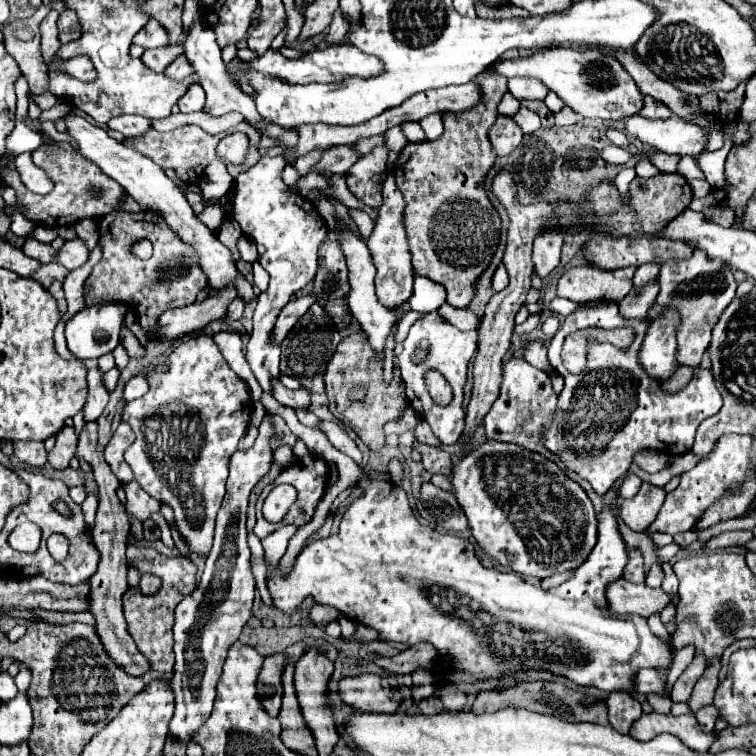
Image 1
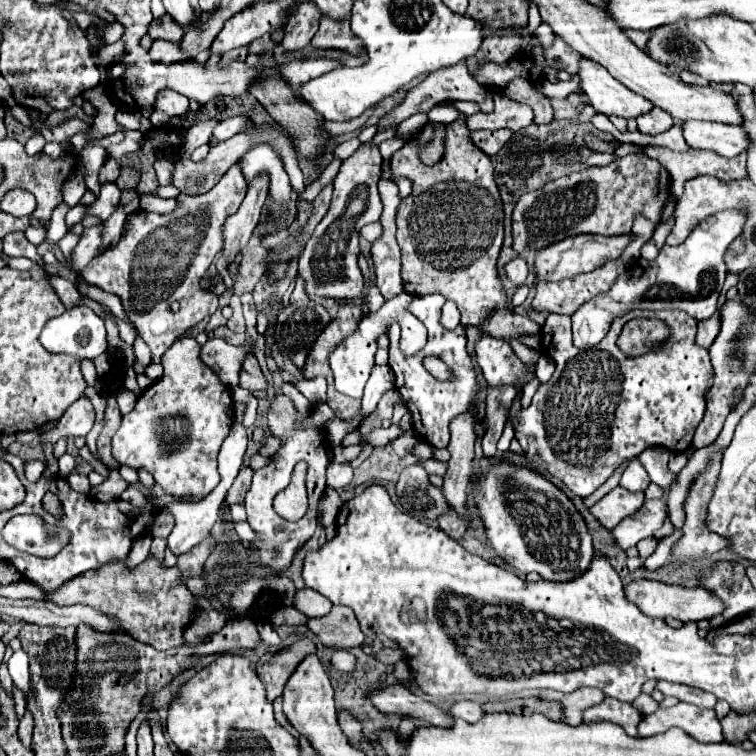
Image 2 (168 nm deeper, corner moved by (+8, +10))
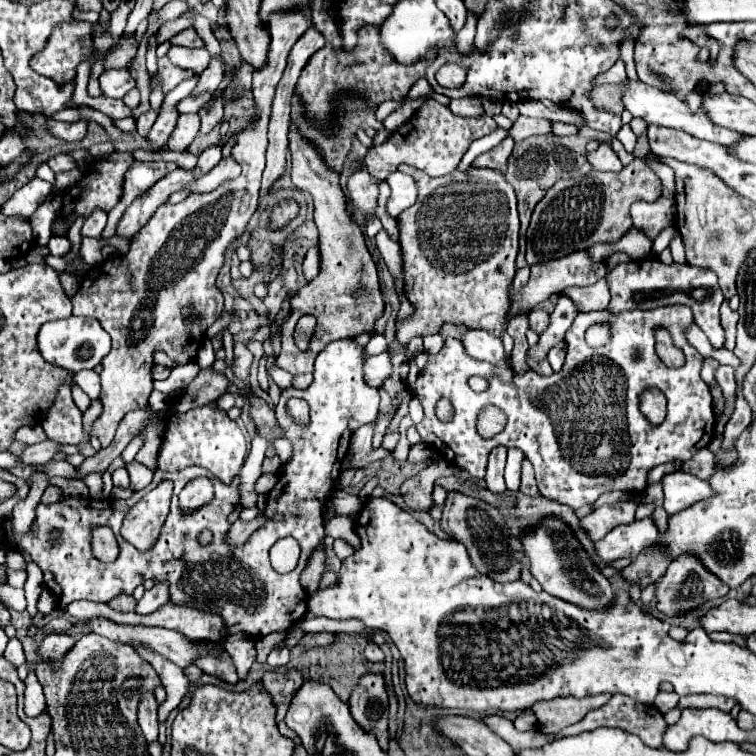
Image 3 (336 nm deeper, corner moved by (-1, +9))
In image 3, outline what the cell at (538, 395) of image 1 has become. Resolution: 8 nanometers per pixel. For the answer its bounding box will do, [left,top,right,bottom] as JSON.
[460,329,504,363]

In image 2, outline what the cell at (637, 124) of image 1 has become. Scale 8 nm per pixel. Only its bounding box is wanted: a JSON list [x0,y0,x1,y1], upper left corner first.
[683,120,749,158]

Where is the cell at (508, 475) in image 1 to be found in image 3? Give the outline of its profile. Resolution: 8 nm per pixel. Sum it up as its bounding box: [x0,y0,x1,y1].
[522,519,614,609]

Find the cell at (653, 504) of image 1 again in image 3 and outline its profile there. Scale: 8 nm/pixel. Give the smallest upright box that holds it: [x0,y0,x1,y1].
[580,501,638,541]

